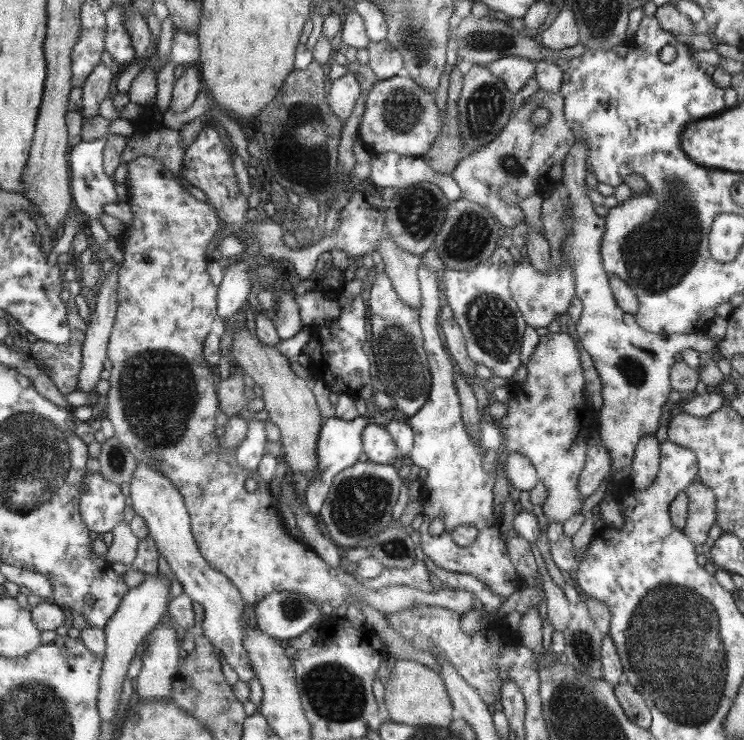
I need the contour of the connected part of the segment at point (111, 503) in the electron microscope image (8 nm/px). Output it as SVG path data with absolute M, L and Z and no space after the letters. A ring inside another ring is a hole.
M100 471L88 473L84 484L81 491L84 496L80 501L83 521L92 532L102 536L124 520L124 494L120 492L120 486L106 481Z

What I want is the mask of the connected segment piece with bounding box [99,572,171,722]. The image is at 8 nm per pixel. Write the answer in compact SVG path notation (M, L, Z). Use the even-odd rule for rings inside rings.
M163 573L148 575L140 586L129 590L127 597L119 607L119 611L103 629L106 651L99 692L99 714L103 716L103 722L112 722L117 718L122 684L128 674L130 662L135 658L136 650L138 650L144 637L157 628L158 623L167 613L171 602L170 586L171 582Z

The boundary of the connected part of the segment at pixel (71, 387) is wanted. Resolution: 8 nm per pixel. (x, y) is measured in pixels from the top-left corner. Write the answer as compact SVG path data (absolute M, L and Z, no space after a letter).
M74 298L65 302L68 312L68 324L70 324L70 339L61 345L39 339L30 344L31 354L46 362L48 370L52 372L52 378L59 391L64 395L76 392L78 375L82 366L82 351L86 338L86 322L78 316L78 308L74 304Z

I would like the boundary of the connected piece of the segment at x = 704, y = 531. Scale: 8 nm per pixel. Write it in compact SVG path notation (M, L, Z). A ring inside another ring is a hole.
M698 479L684 488L688 495L688 516L683 533L692 542L704 544L712 526L718 522L718 500L715 492Z

